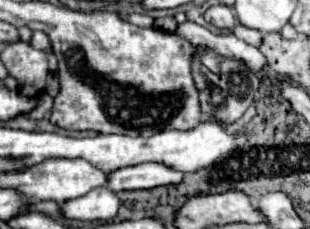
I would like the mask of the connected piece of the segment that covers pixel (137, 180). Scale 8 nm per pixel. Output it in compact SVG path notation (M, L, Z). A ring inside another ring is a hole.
M140 163L108 173L108 189L114 193L124 189L152 189L160 185L180 183L184 173L174 171L162 163Z

